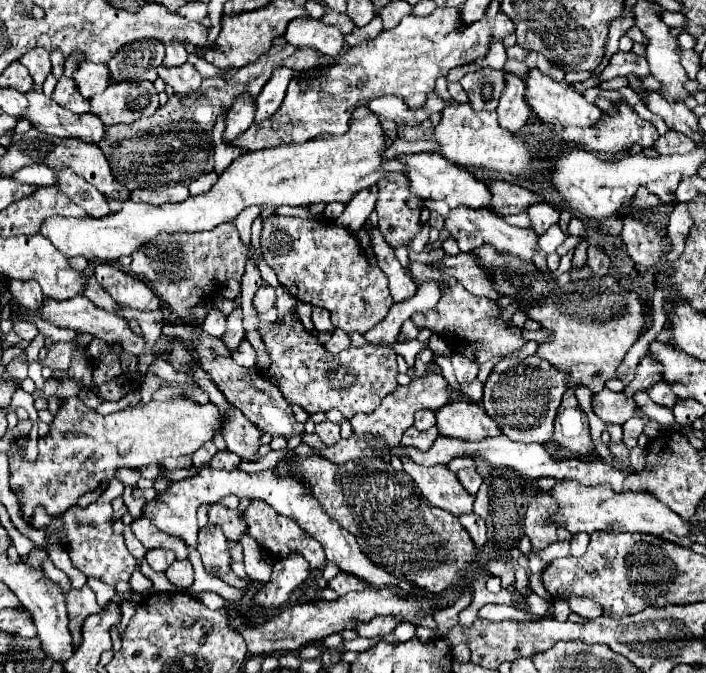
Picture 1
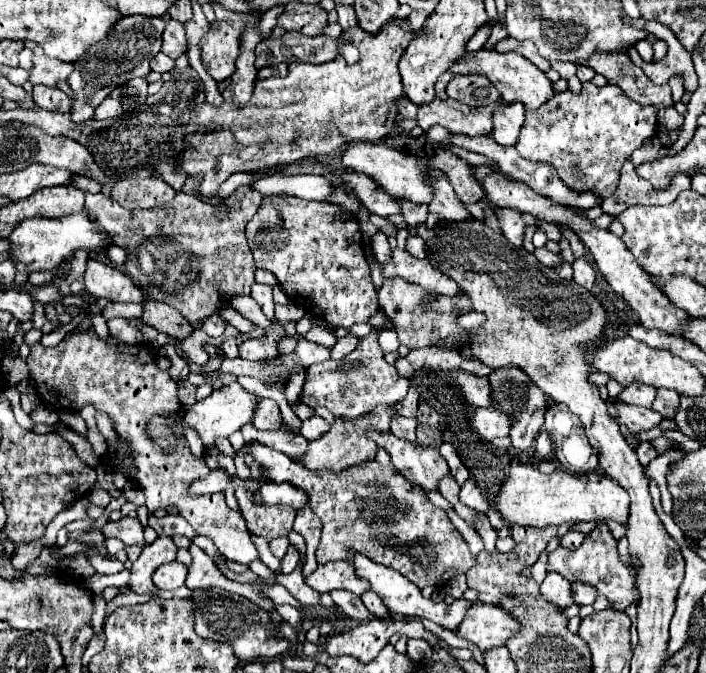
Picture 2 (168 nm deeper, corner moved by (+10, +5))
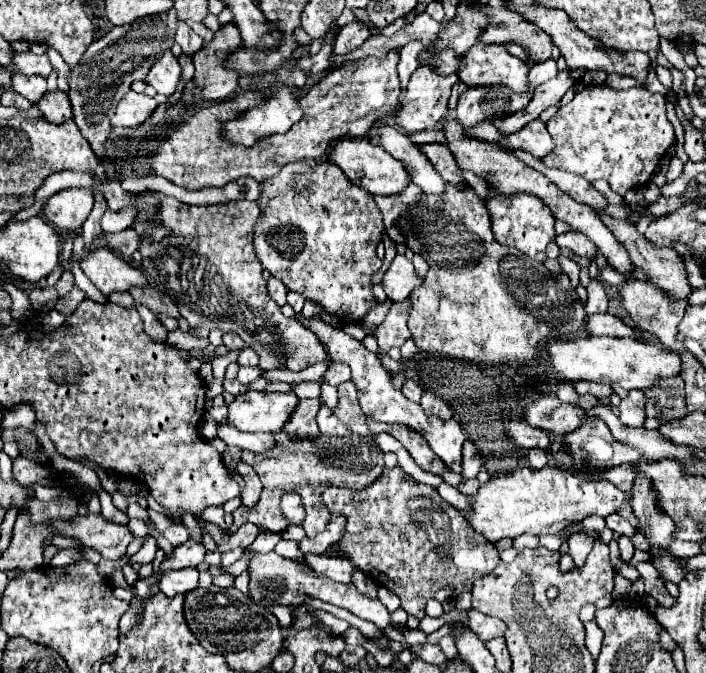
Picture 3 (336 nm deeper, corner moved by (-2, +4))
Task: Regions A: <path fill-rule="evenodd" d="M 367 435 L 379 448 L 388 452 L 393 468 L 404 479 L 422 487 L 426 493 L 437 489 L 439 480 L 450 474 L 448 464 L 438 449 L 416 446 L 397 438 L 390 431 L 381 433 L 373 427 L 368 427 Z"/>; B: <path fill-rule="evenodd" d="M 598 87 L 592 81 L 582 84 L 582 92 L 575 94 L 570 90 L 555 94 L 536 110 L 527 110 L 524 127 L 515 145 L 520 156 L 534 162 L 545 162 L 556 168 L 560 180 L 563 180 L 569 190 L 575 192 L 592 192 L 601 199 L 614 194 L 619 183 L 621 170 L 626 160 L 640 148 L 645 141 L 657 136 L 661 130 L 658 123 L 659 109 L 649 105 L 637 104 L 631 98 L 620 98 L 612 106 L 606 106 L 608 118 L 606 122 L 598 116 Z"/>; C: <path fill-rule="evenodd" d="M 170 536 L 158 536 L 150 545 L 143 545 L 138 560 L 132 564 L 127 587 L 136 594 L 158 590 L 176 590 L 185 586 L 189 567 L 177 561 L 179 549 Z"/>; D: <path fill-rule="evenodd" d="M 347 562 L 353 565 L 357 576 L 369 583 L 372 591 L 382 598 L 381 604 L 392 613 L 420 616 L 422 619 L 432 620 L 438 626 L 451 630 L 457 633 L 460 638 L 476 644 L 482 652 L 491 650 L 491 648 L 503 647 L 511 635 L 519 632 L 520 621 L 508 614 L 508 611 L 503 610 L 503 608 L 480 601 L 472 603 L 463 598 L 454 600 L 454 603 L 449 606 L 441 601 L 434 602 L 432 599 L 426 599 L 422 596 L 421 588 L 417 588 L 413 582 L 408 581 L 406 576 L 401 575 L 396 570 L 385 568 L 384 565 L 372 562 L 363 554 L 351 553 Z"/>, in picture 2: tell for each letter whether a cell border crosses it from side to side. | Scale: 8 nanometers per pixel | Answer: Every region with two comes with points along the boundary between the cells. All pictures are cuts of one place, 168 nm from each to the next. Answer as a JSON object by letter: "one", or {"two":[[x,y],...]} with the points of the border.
{"A":"one","B":"one","C":{"two":[[176,561],[163,563],[153,573],[152,582],[158,589]]},"D":{"two":[[472,603],[463,615],[456,629],[457,632]]}}

